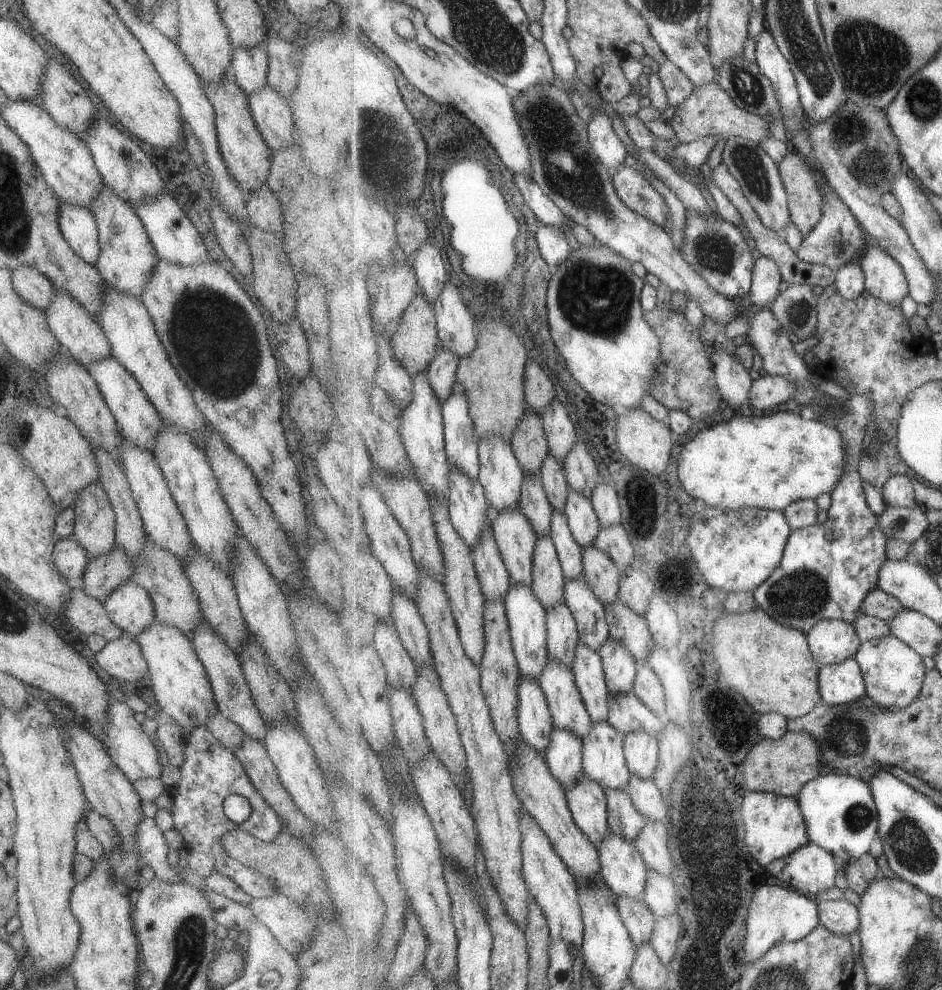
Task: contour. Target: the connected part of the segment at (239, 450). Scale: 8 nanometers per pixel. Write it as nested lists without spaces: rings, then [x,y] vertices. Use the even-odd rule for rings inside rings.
[[[159,259],[150,271],[146,280],[145,287],[140,295],[140,302],[145,306],[149,317],[151,318],[155,333],[157,334],[160,344],[167,354],[169,363],[173,366],[177,377],[185,384],[185,387],[191,394],[193,403],[204,417],[205,422],[209,424],[213,431],[216,431],[221,439],[231,448],[234,454],[237,454],[241,461],[251,470],[253,477],[257,480],[261,497],[269,504],[271,513],[276,516],[280,526],[284,529],[289,542],[299,541],[303,543],[305,538],[305,514],[303,514],[303,498],[301,498],[301,488],[297,478],[297,470],[293,460],[289,458],[289,450],[285,443],[285,436],[279,418],[281,410],[282,396],[279,390],[279,376],[273,359],[271,346],[267,342],[267,332],[265,332],[265,322],[261,318],[261,312],[255,308],[255,304],[249,300],[247,294],[241,289],[241,286],[223,269],[211,260],[201,262],[199,265],[181,265],[169,263],[167,260]]]

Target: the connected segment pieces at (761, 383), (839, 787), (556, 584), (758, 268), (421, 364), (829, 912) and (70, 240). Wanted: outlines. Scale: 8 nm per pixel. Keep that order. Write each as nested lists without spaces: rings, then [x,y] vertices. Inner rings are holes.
[[[770,376],[759,377],[755,380],[751,394],[751,406],[757,411],[773,409],[794,396],[796,387],[785,378]]]
[[[836,773],[807,782],[797,796],[810,843],[827,850],[836,859],[841,876],[850,865],[870,853],[880,830],[880,815],[872,787],[864,779]]]
[[[551,534],[538,538],[534,553],[533,577],[533,591],[546,610],[565,601],[566,577]]]
[[[758,255],[748,300],[752,305],[769,307],[781,293],[781,282],[784,282],[784,279],[779,266],[771,258]]]
[[[418,288],[416,298],[400,319],[398,330],[392,338],[392,344],[396,358],[404,364],[411,376],[427,369],[435,358],[437,344],[440,344],[436,310],[435,306],[427,301],[426,295],[421,293],[420,288]]]
[[[827,900],[819,903],[820,922],[839,937],[849,937],[860,929],[860,909],[847,900]]]
[[[58,200],[57,227],[67,245],[90,266],[99,255],[98,231],[93,214],[87,207]]]

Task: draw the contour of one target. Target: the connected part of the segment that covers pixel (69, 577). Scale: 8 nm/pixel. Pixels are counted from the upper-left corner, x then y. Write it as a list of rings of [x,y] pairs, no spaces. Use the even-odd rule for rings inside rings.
[[[71,536],[67,539],[57,538],[52,551],[52,562],[69,583],[79,584],[89,561],[86,551]]]

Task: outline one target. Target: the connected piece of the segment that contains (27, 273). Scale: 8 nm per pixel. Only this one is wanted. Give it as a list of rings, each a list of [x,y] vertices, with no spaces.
[[[30,265],[17,266],[11,272],[12,286],[17,296],[44,311],[54,296],[53,284]]]

